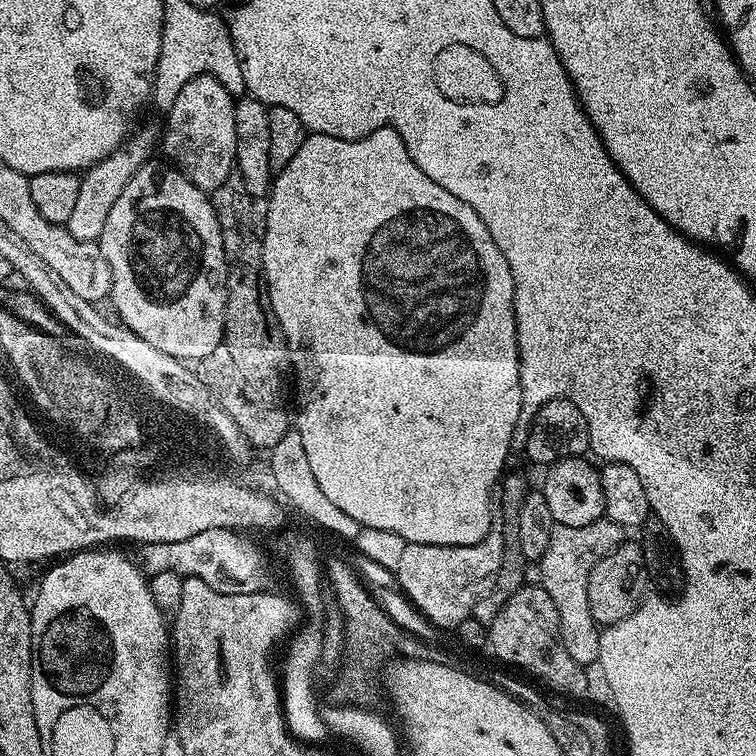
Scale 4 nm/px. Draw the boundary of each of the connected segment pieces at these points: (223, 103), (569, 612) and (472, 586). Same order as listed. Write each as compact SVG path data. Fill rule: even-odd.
M213 76L190 78L178 98L174 98L171 108L167 109L168 125L162 132L162 148L169 161L194 186L211 194L236 167L236 135L234 134L234 110L236 100Z
M601 518L588 523L587 526L566 526L556 524L550 534L550 546L546 546L546 554L538 561L540 568L539 587L550 594L554 601L554 610L558 610L560 623L560 641L566 646L566 654L574 658L581 666L595 665L600 658L601 625L594 622L594 614L590 614L590 602L586 598L586 586L590 582L590 570L610 550L625 543L625 529L618 527L614 521Z
M496 526L489 530L482 542L474 542L470 546L408 543L394 580L400 583L396 583L399 591L429 624L437 629L454 630L472 614L480 597L492 587L503 553L504 540Z

